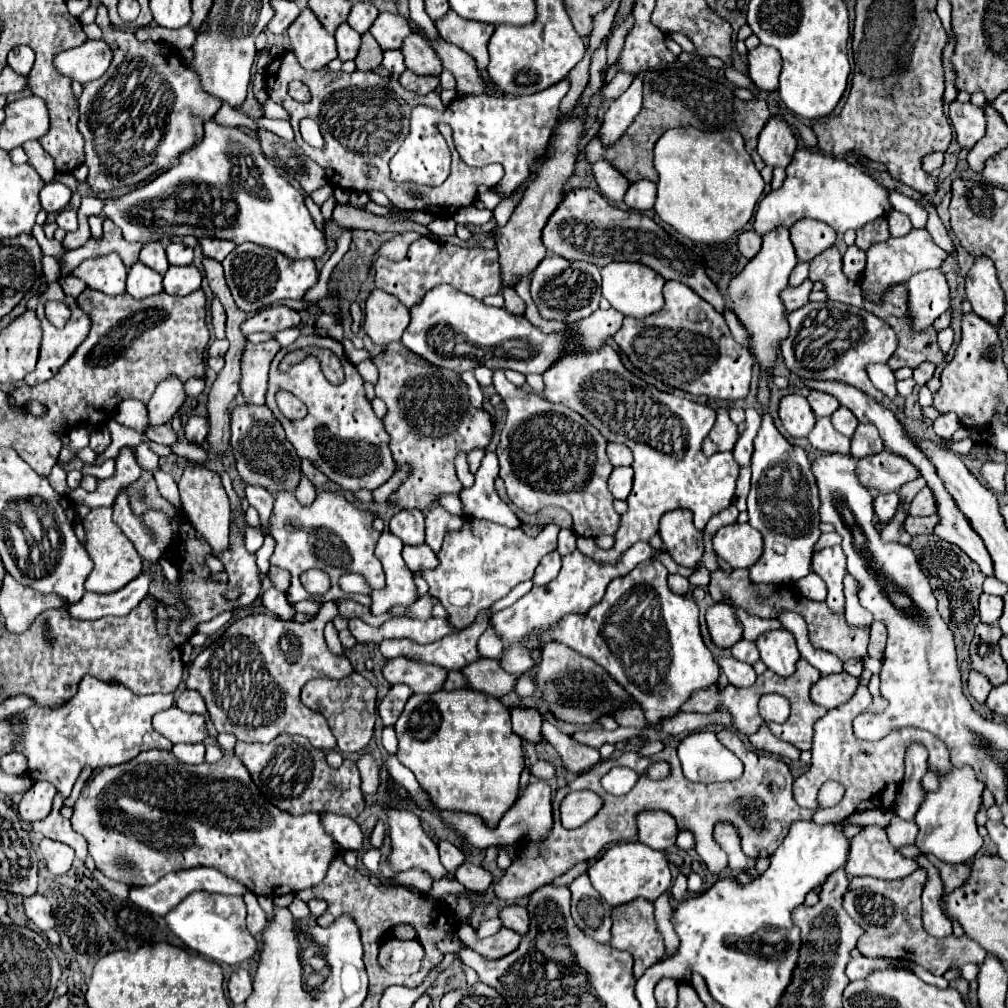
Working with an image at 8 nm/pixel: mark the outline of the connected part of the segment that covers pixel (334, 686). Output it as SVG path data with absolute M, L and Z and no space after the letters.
M352 672L340 680L310 680L302 688L302 702L328 720L342 752L358 752L370 742L376 722L376 688L362 674Z

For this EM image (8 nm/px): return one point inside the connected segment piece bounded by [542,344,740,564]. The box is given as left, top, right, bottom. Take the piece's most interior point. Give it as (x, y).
(664, 432)

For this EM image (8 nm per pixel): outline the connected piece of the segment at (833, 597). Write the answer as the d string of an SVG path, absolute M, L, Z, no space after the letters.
M840 546L824 548L814 554L812 558L812 570L826 582L828 586L828 598L826 604L834 614L844 612L844 592L842 592L842 580L846 574L846 556Z

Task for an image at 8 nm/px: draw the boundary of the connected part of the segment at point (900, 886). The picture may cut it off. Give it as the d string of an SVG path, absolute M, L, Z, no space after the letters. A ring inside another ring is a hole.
M922 868L900 880L880 880L880 878L852 878L848 892L844 894L844 910L848 916L860 924L866 934L858 940L858 950L868 958L892 958L902 962L914 962L936 976L956 964L958 968L966 962L982 964L986 950L974 940L963 935L960 938L934 938L924 930L922 924L922 888L926 882L926 872ZM966 954L966 956L964 956Z

